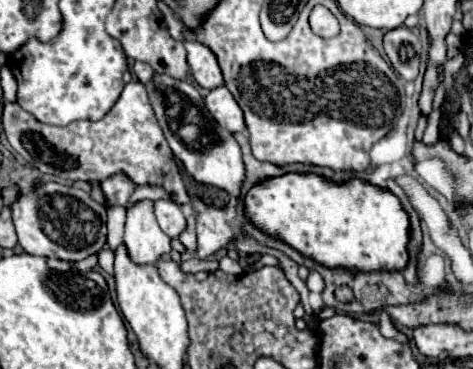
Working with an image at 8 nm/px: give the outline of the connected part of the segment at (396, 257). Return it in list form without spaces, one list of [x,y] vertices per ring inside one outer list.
[[[286,173],[278,177],[266,177],[254,183],[244,195],[244,215],[256,229],[284,241],[300,255],[310,257],[312,261],[328,269],[342,267],[352,275],[374,271],[402,271],[410,261],[406,249],[410,241],[410,217],[400,199],[390,189],[372,185],[358,177],[342,183],[326,179],[318,173]]]

